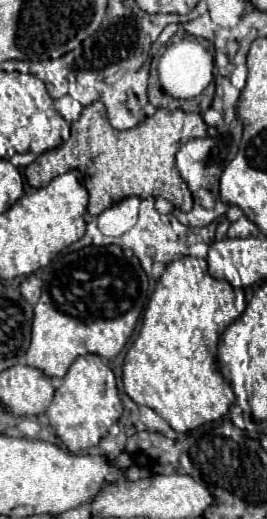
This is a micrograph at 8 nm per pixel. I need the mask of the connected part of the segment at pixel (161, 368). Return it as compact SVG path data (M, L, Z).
M183 256L167 264L143 312L142 326L125 356L123 386L129 398L139 406L153 408L175 432L189 432L203 424L221 420L235 404L235 394L219 370L217 344L225 328L244 312L246 304L242 289L237 290L229 282L209 276L205 260Z

